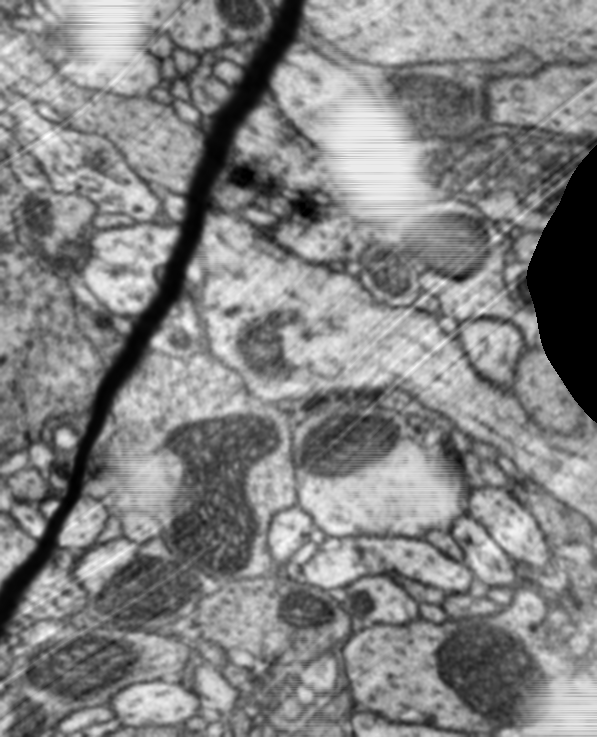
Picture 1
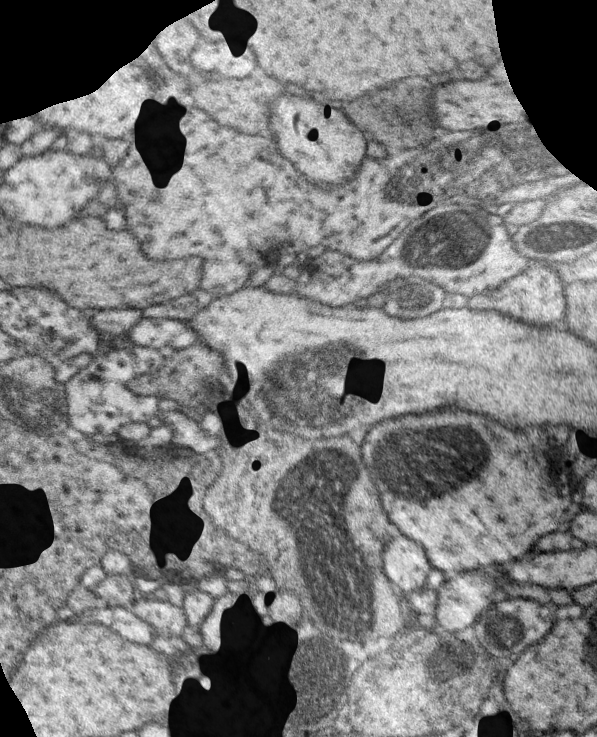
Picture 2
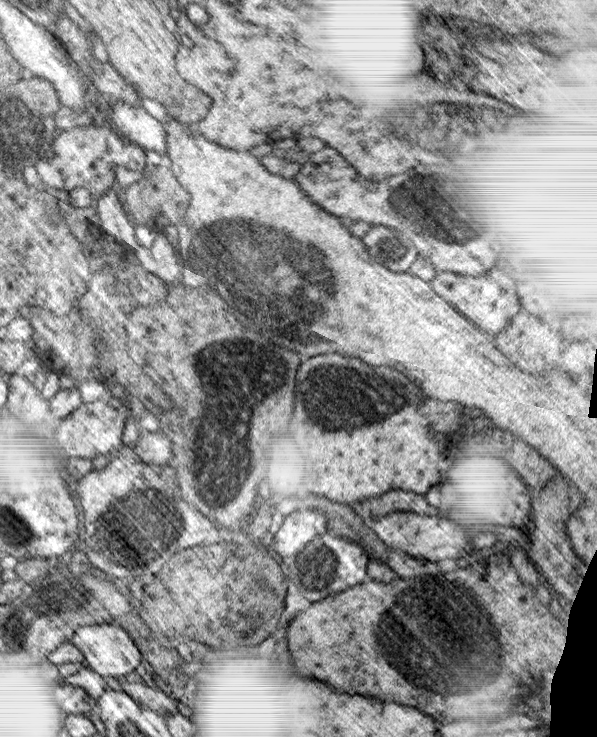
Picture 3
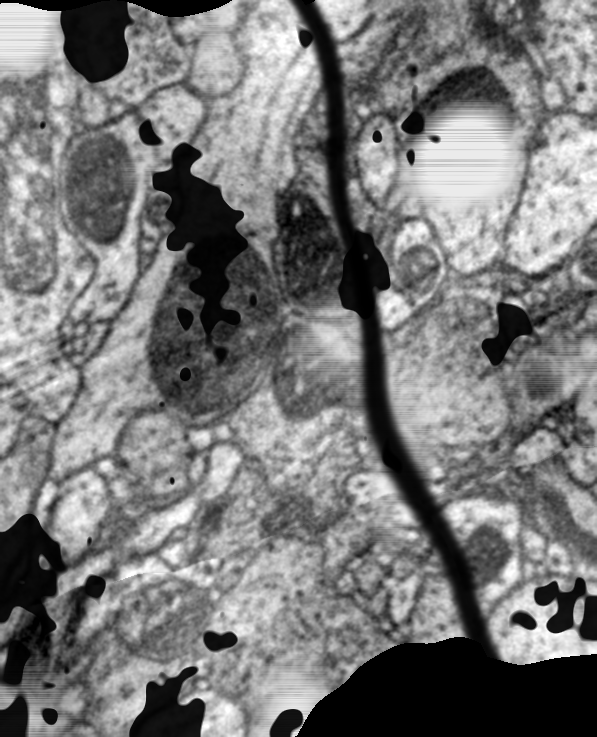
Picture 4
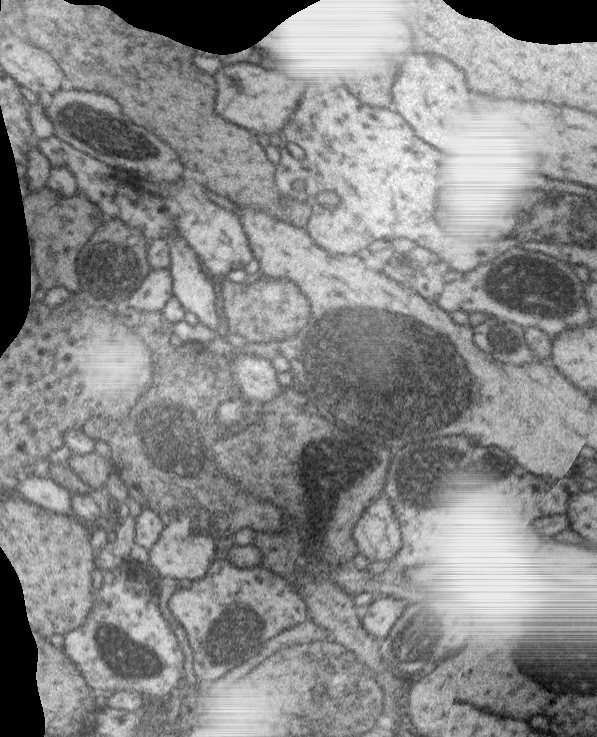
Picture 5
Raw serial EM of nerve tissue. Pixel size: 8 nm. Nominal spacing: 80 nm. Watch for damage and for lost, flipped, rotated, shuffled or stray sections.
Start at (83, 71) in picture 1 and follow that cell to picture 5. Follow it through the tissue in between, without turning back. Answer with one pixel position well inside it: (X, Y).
(261, 99)

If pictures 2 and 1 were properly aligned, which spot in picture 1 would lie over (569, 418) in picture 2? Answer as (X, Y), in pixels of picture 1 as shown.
(475, 439)

